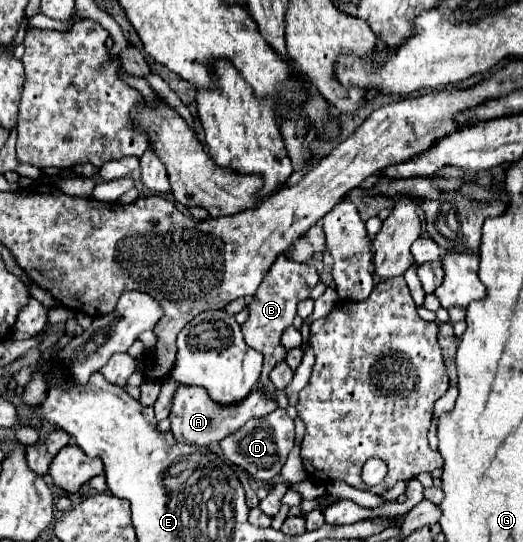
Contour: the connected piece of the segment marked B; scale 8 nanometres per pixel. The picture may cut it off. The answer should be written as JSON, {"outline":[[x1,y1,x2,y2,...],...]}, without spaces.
{"outline":[[280,254,274,262,274,266,270,268,270,272,266,274,264,282,260,284,258,292,254,294,254,298,248,302,248,320,242,326,242,334,246,338,246,344,258,352,264,354,264,370,260,376,260,382,272,392,274,384,268,380,270,370,282,362,286,358,286,350,280,342,280,336,284,332,284,328,288,328,296,316,296,304,300,300,310,298,310,290,318,284,318,272,314,266,310,264,300,264,294,262,290,258,286,258,284,254]]}

